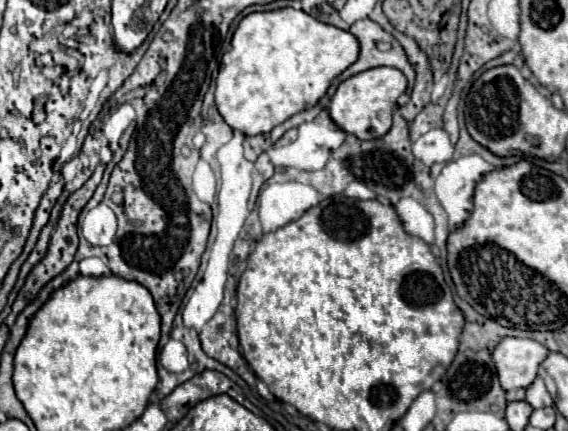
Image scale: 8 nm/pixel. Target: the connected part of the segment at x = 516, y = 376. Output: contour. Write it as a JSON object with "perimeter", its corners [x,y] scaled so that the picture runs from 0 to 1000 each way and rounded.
{"perimeter":[[[887,784],[866,817],[887,905],[930,900],[947,872],[947,845],[968,812],[933,784]]]}

